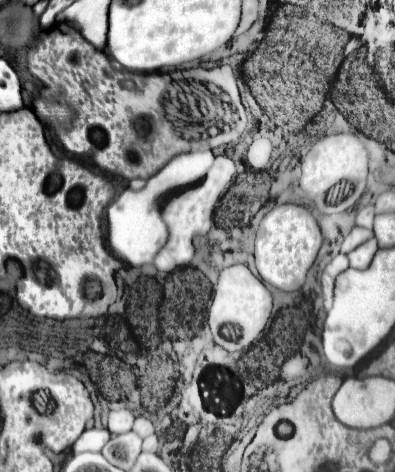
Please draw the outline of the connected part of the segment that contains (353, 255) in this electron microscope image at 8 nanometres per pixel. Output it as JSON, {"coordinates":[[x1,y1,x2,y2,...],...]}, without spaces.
{"coordinates":[[370,238,370,240,364,242,364,244,360,244,356,250,352,250,352,252,348,254,350,266,352,266,352,268,358,268,358,270,368,268,370,262,372,262,372,258,374,258,374,254,376,254,376,250,378,250,378,244,376,244,374,238]]}

